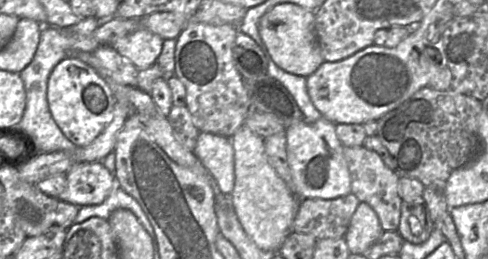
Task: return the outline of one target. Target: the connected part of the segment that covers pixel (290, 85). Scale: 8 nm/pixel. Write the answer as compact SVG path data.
M260 43L257 44L262 49L262 52L267 60L267 75L276 79L286 87L295 99L299 109L304 115L304 118L306 118L306 121L315 122L321 118L321 113L314 107L309 98L306 87L306 78L288 73L279 68L272 60L266 46Z

